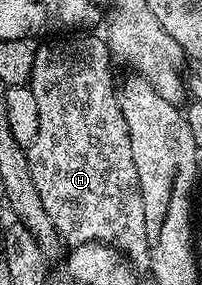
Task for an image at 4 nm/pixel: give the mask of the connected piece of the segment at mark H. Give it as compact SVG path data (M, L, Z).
M93 32L65 34L48 39L49 42L42 41L37 47L34 70L27 85L35 94L39 110L39 134L32 136L27 144L29 173L62 245L100 242L116 248L134 265L144 265L149 259L149 243L145 237L139 170L135 170L135 158L131 158L131 138L117 101L108 41L95 35Z

